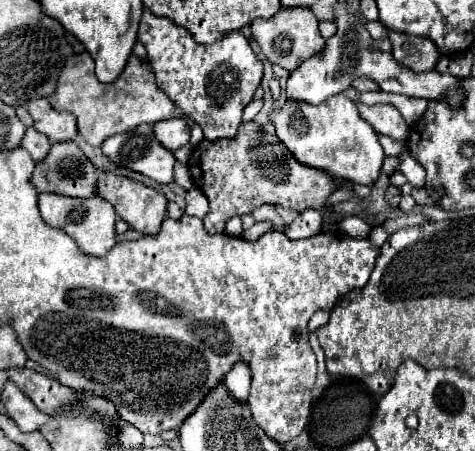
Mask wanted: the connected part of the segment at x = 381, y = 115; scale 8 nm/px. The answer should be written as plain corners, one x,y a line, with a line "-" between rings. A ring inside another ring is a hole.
358,103
358,111
374,127
376,133
388,135
396,141
404,141
408,137
408,123
402,119
396,107
392,105
368,107
364,103

